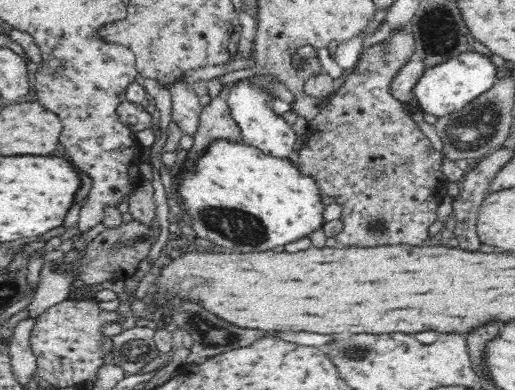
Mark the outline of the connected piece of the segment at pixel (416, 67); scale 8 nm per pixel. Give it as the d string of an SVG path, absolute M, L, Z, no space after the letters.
M410 59L394 76L390 89L391 94L404 104L413 106L415 108L417 99L413 96L413 89L424 73L424 62L420 59Z

